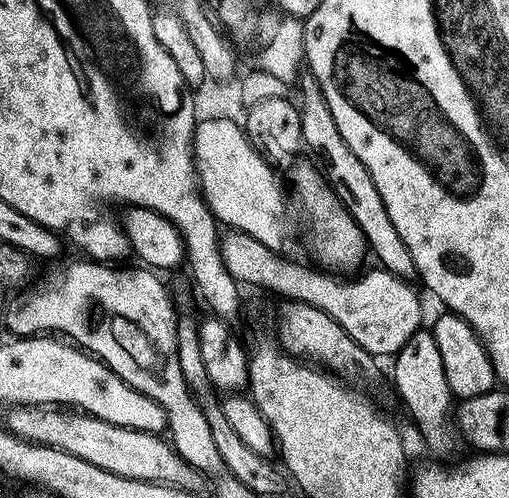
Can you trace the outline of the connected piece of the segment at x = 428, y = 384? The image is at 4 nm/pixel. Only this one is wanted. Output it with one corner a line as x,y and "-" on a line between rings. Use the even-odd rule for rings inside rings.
420,330
405,342
405,346
393,357
395,363
395,388
403,399
409,415
415,419
427,448
432,457
451,456
461,447
461,437
453,419
453,393
447,381
441,350
430,331

